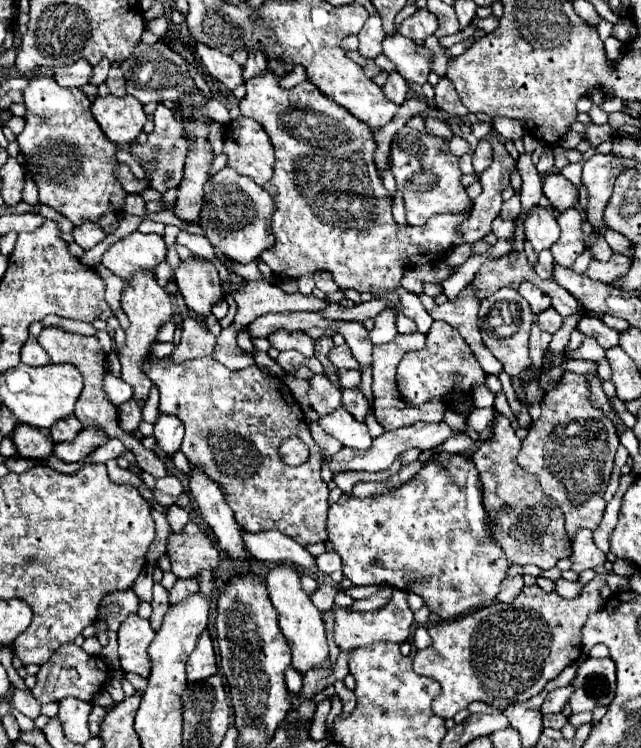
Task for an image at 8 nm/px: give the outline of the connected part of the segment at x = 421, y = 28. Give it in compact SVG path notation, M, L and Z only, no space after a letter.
M418 8L414 16L406 18L400 26L400 34L404 38L410 38L414 42L424 42L428 36L432 36L438 28L438 20L432 12L426 8Z

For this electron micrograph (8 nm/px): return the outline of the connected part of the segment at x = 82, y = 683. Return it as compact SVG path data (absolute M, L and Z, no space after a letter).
M66 644L64 648L60 648L60 652L54 652L52 660L48 660L40 668L40 672L36 674L38 682L32 688L32 694L42 704L60 702L60 700L64 700L68 696L74 696L74 698L80 698L84 702L90 702L92 696L96 692L100 692L100 688L104 686L106 678L108 678L108 664L104 662L104 658L90 656L76 644Z

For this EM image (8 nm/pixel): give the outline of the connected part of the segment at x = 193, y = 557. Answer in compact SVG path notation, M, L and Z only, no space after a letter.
M188 522L180 534L170 534L168 556L176 576L194 576L202 570L214 570L220 560L216 544L194 522Z

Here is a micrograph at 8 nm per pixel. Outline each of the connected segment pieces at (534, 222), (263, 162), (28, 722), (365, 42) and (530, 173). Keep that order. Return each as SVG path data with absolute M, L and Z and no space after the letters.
M536 206L534 210L530 210L526 214L524 232L526 232L526 240L532 244L536 254L550 248L560 236L560 226L556 222L556 212L546 210L542 206Z
M240 116L224 128L224 134L224 152L228 154L228 166L264 186L274 174L272 142L268 140L264 128L260 128L256 120Z
M11 706L10 714L14 715L17 719L20 730L23 732L30 732L36 728L34 721L24 716L22 713L17 711L13 706Z
M372 14L364 28L358 32L360 38L360 48L358 52L366 58L376 58L382 54L382 40L386 38L386 32L382 30L382 20L378 14Z
M520 154L518 158L518 172L520 172L520 178L522 178L522 190L520 190L520 202L522 202L522 210L518 214L518 218L514 220L514 224L518 226L518 220L520 216L530 210L532 206L538 204L540 196L542 196L542 178L538 174L538 170L534 168L532 160L528 154Z

